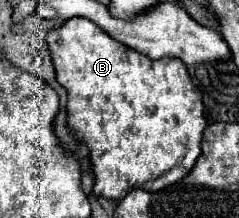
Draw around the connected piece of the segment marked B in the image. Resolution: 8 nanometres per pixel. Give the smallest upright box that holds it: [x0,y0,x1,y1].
[45,18,207,200]

